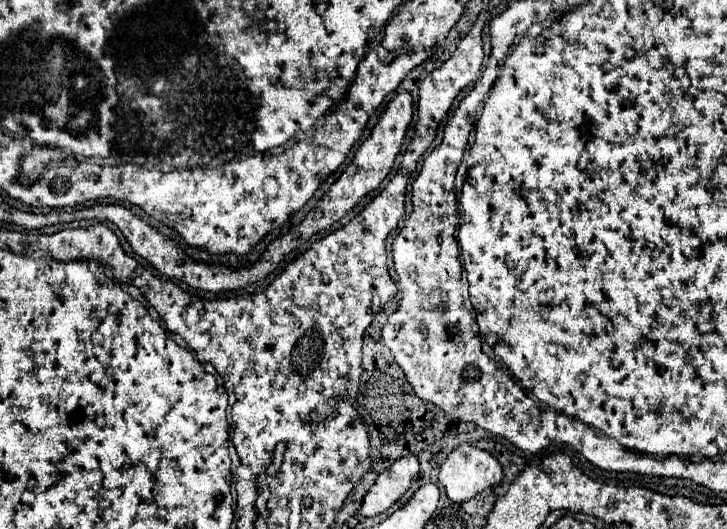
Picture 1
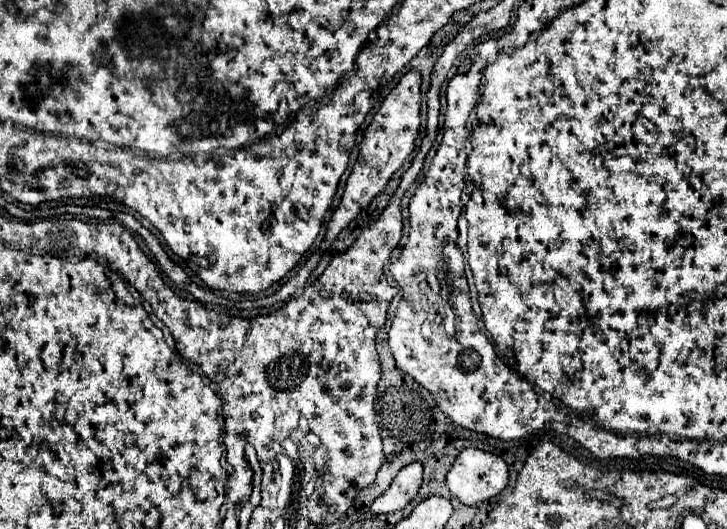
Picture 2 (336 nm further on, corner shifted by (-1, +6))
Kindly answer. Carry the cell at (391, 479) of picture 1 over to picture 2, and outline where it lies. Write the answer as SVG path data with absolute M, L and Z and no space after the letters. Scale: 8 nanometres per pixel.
M411 463L403 467L395 475L391 487L371 503L371 511L373 513L393 513L393 511L403 509L411 499L415 499L421 487L421 481L423 481L421 463Z

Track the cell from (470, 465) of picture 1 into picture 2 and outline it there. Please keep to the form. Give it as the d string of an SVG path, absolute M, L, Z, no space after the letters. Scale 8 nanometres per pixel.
M473 447L463 449L457 455L453 467L447 473L447 487L453 493L453 497L457 497L463 505L471 505L471 507L481 505L489 497L499 495L507 487L507 483L509 483L507 463L501 457L493 455L493 453L487 453L487 451L481 451L481 449L473 449Z

